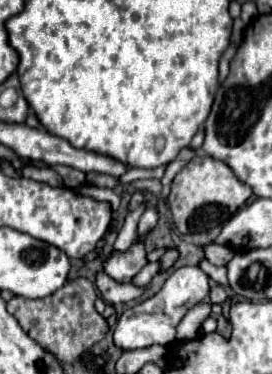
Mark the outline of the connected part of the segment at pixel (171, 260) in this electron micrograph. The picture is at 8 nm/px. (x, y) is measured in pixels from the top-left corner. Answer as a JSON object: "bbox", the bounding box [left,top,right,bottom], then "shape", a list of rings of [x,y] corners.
{"bbox":[159,249,179,271],"shape":[[[167,249],[167,251],[163,253],[163,257],[159,259],[159,271],[167,271],[167,269],[171,269],[171,267],[175,265],[177,259],[179,259],[179,253],[177,253],[175,249]]]}

